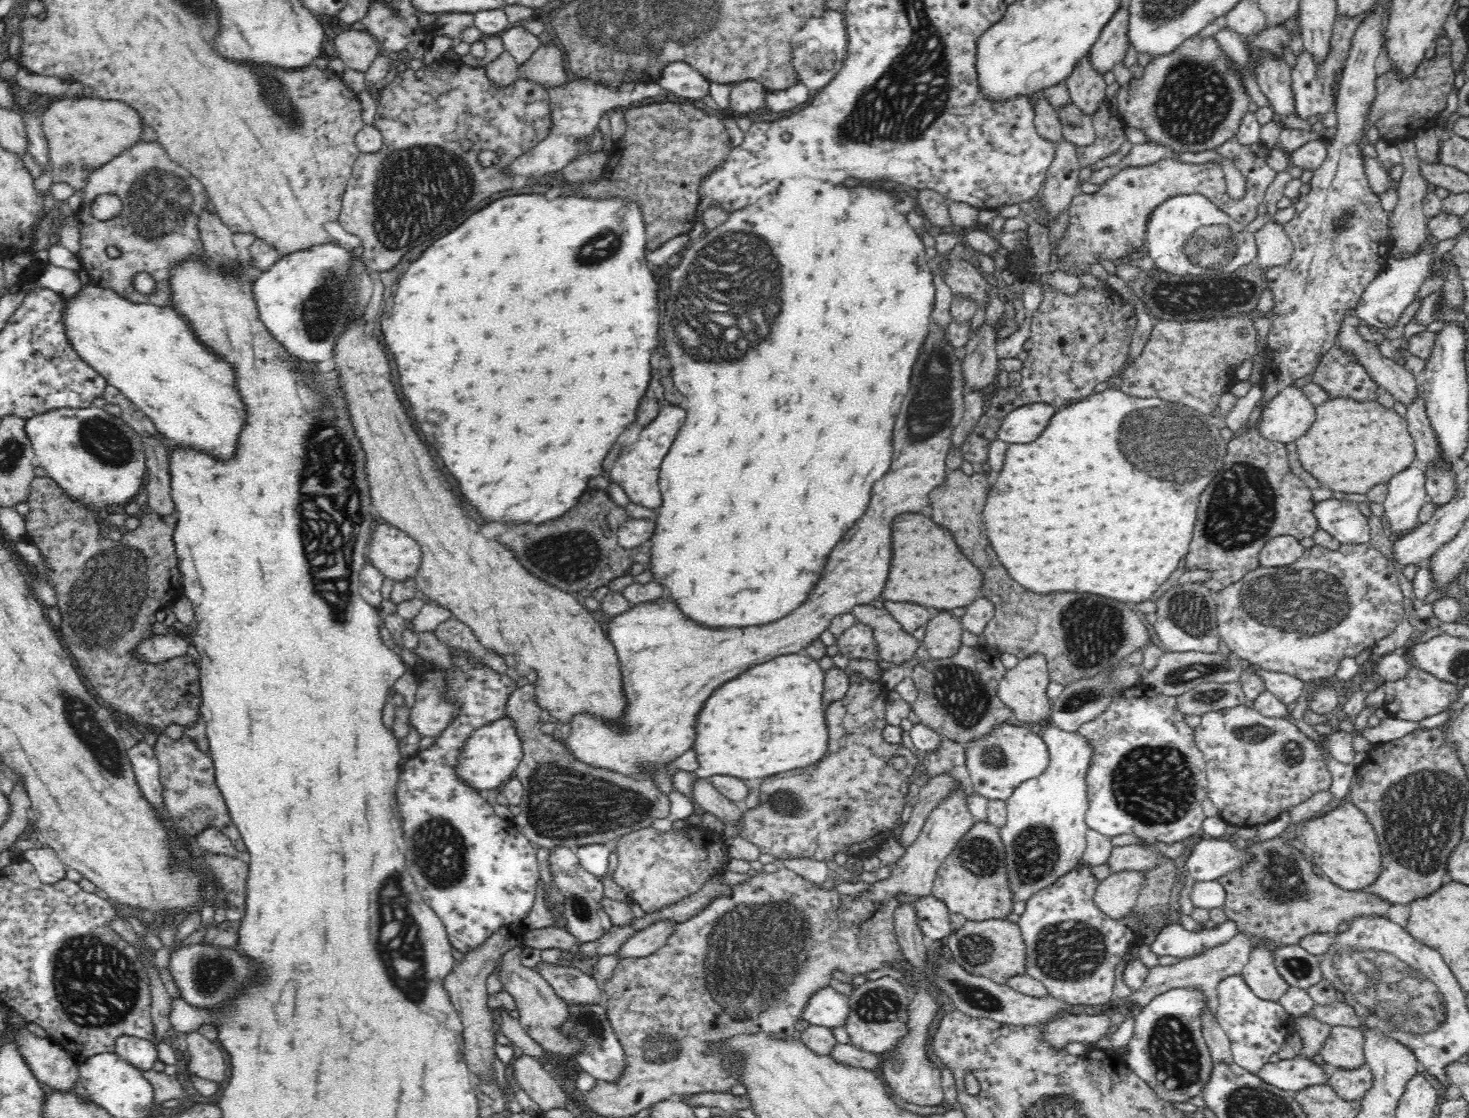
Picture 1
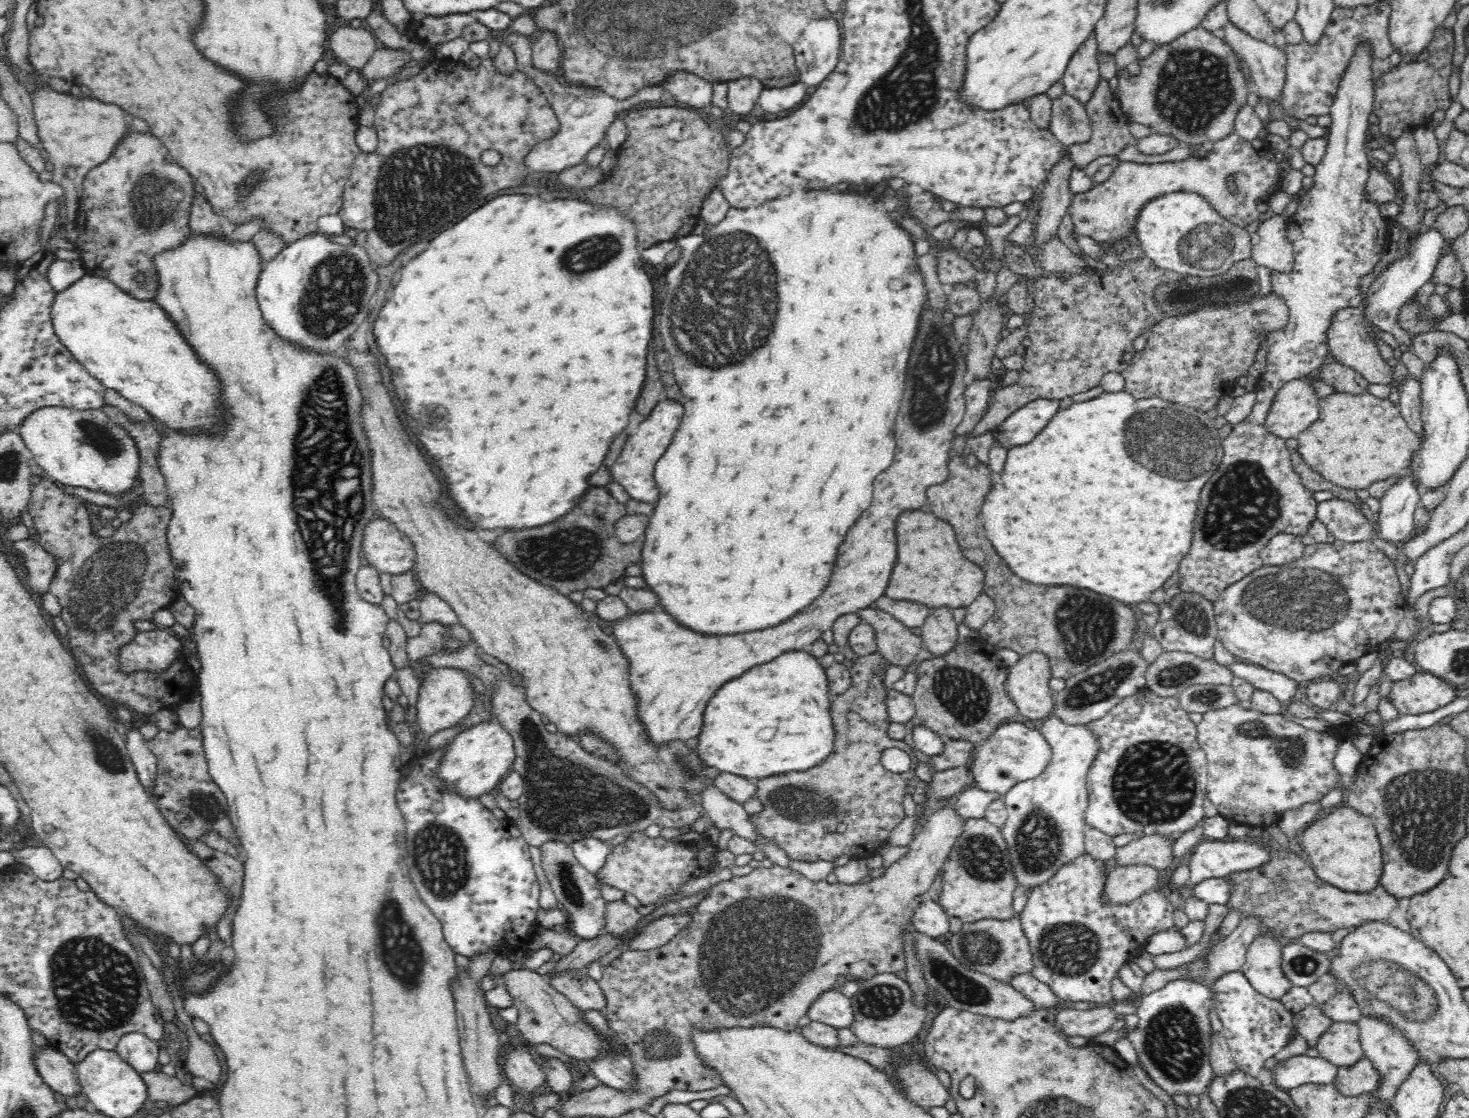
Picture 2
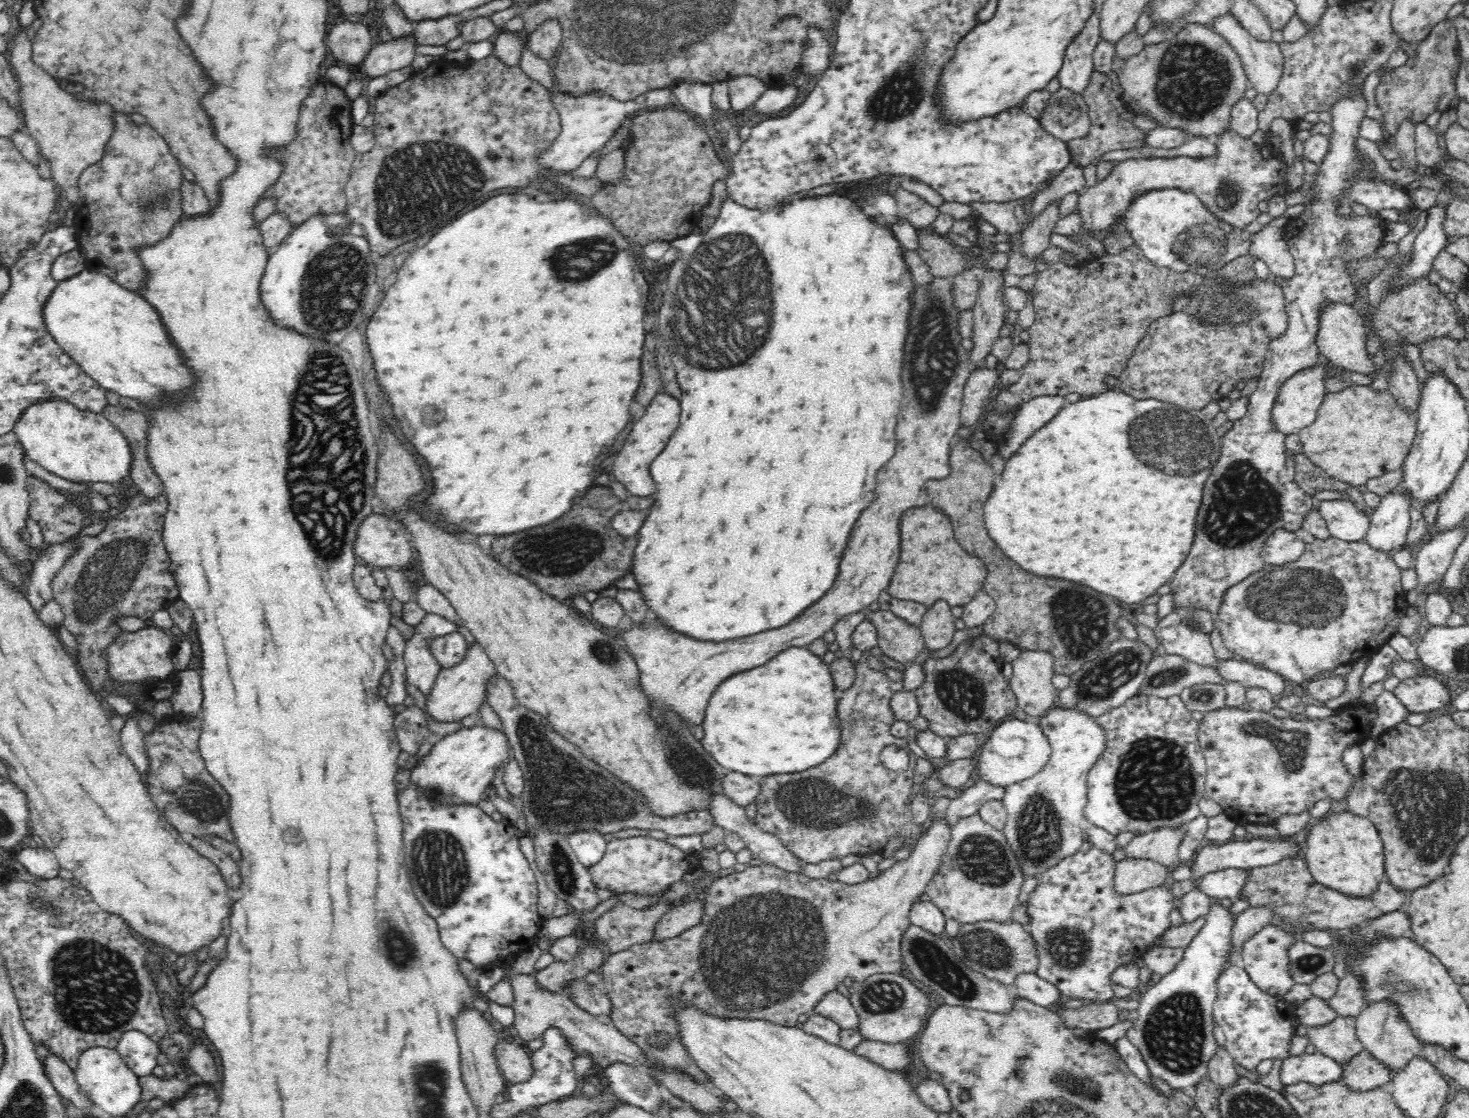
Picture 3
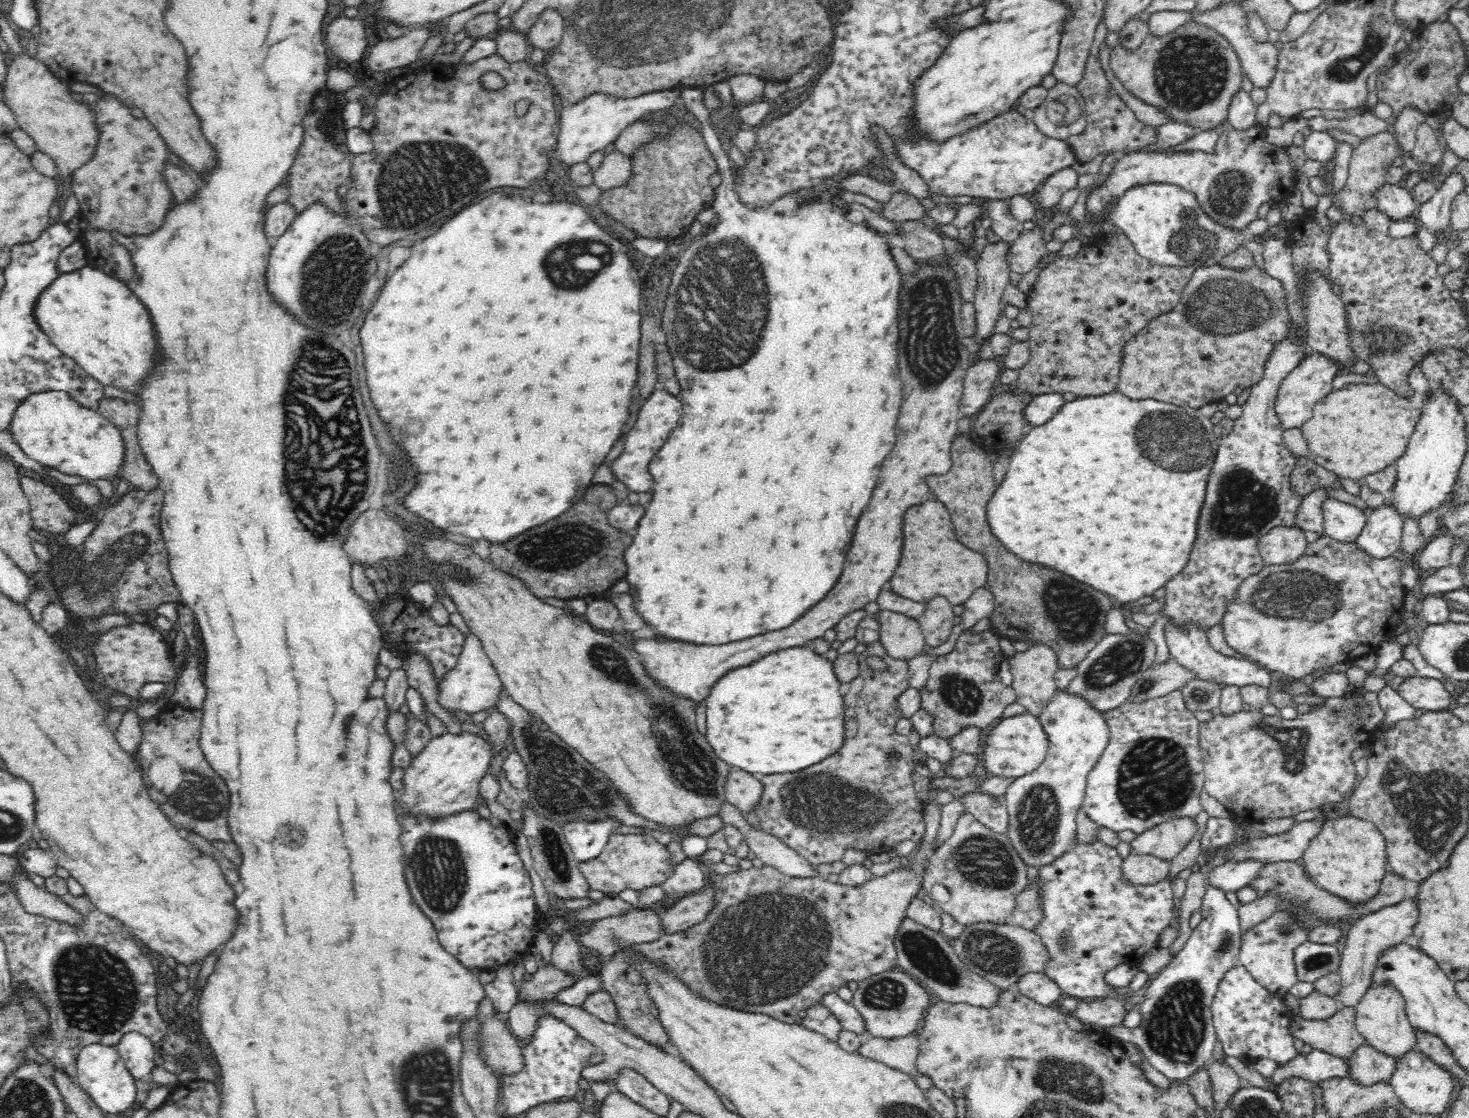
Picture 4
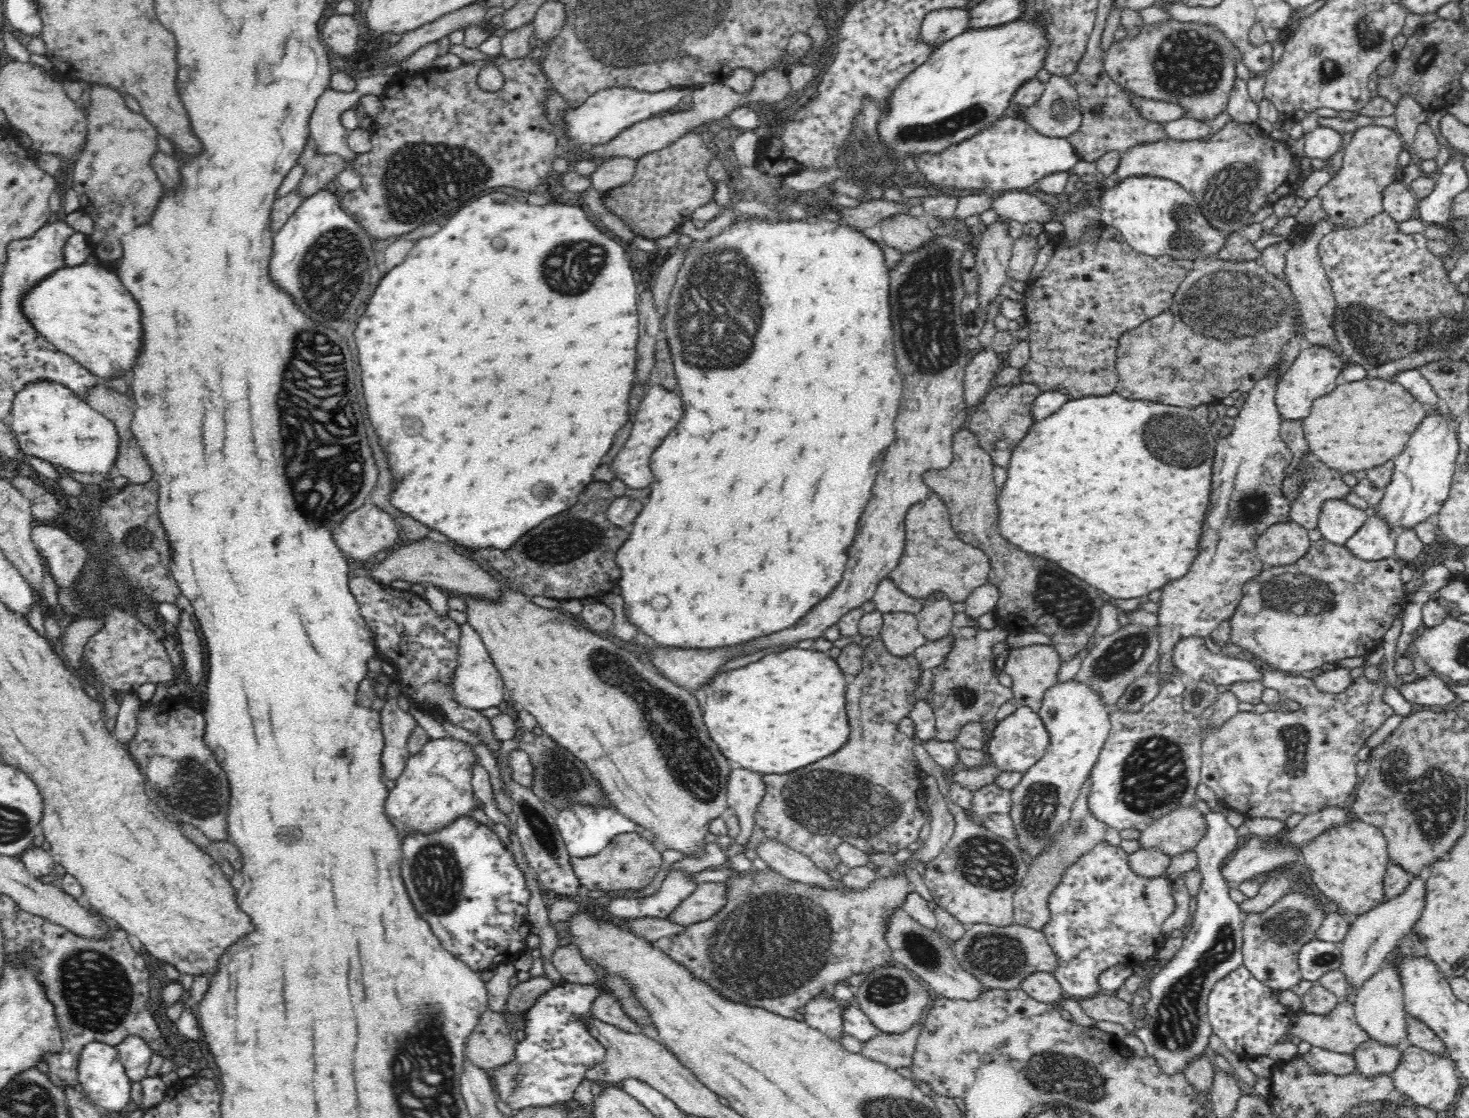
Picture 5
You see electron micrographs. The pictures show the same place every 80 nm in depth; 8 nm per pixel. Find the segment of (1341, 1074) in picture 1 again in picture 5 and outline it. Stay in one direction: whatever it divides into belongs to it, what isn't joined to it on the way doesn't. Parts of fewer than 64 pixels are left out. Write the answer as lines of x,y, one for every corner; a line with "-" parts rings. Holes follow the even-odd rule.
1369,1038
1355,1050
1357,1071
1369,1078
1378,1074
1392,1074
1399,1066
1405,1045
1386,1045

